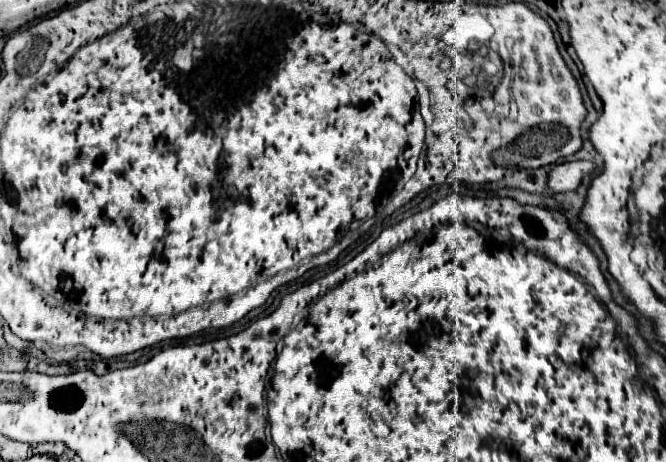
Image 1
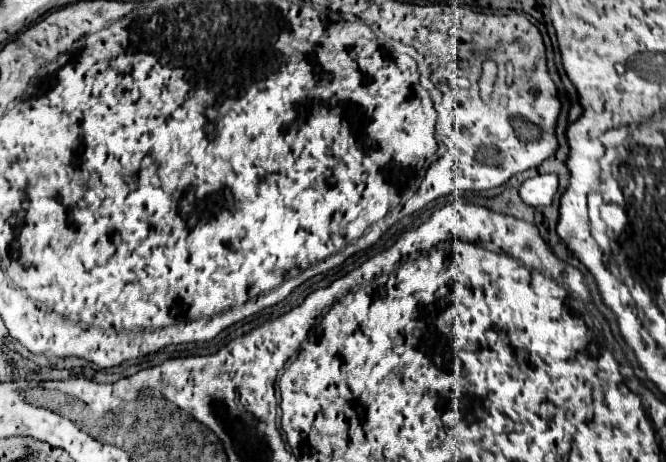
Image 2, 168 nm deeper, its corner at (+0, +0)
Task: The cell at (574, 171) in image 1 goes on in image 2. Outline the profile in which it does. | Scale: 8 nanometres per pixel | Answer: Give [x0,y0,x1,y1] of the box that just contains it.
[519,174,559,208]

